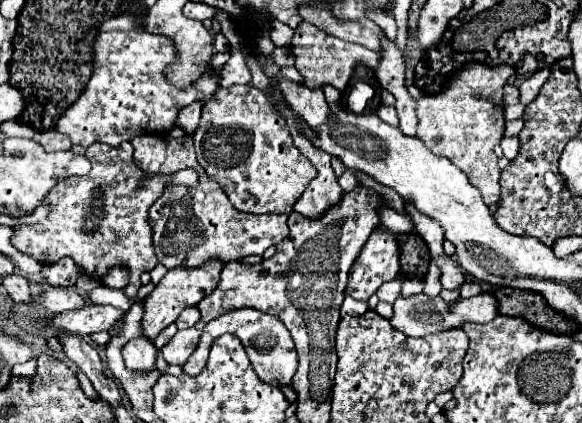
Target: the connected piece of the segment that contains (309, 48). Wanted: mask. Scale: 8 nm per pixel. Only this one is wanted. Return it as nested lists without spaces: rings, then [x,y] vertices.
[[[301,22],[295,30],[295,36],[291,40],[291,54],[295,56],[295,68],[303,76],[303,86],[309,88],[323,88],[323,86],[333,86],[339,92],[343,92],[351,80],[351,74],[355,66],[363,64],[367,68],[377,68],[381,62],[381,56],[369,48],[363,48],[359,44],[351,44],[345,40],[339,40],[335,36],[329,36],[323,30],[317,30],[313,24]]]

